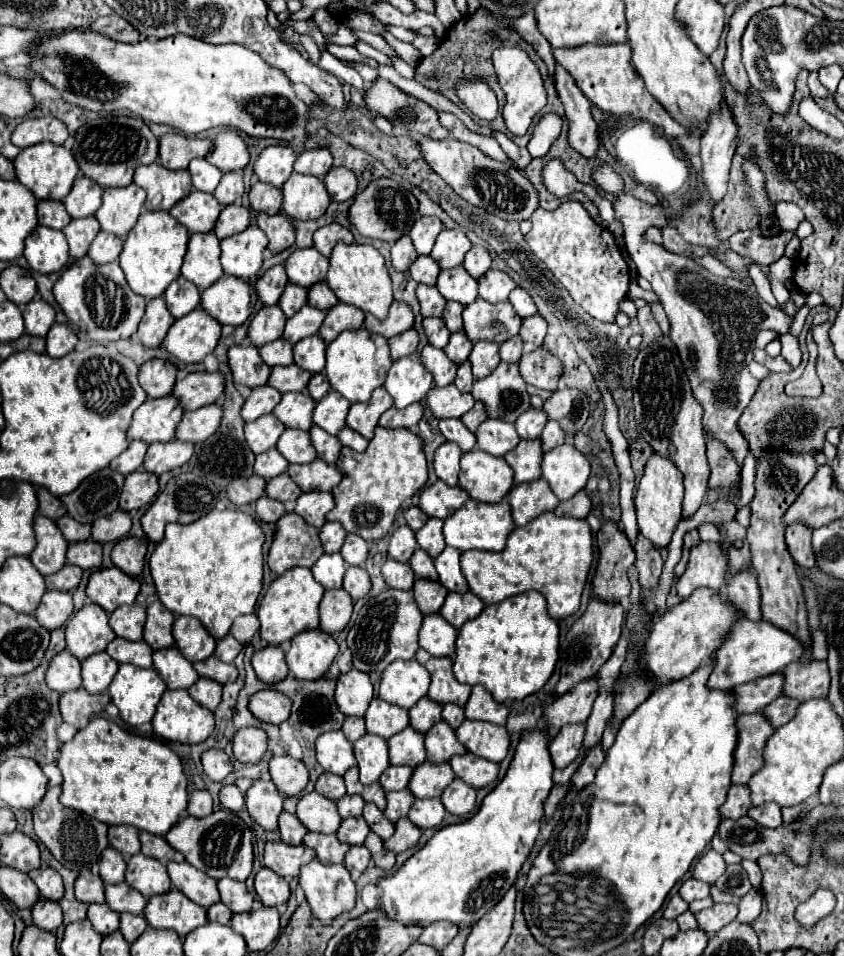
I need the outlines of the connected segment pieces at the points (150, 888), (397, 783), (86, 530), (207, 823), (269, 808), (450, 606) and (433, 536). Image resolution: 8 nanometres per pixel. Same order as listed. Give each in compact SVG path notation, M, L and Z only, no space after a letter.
M137 853L135 857L127 859L127 873L125 881L141 891L147 899L157 893L167 893L171 889L171 881L167 875L167 869L163 863L155 861L153 857L147 857L143 853Z
M389 765L383 775L381 775L381 785L385 791L399 791L399 789L407 789L409 785L409 779L411 779L411 773L413 769L407 767L407 765Z
M69 515L57 519L57 525L59 525L61 533L67 537L69 543L85 541L85 539L89 539L89 535L91 535L91 523L73 521L73 517L69 517Z
M219 809L211 813L209 817L195 819L191 815L185 815L177 825L171 827L171 831L165 835L171 847L181 851L185 855L185 861L191 863L193 867L201 869L213 879L235 879L235 881L245 881L251 873L253 867L253 833L247 827L247 823L237 817L231 811Z
M259 779L245 793L249 815L267 831L277 829L277 817L283 811L283 797L273 781Z
M471 591L467 593L449 593L443 609L439 611L455 629L459 629L465 621L477 617L483 611L485 603Z
M429 519L419 531L417 531L417 543L421 549L425 549L431 557L437 557L445 549L443 539L443 521L441 519Z

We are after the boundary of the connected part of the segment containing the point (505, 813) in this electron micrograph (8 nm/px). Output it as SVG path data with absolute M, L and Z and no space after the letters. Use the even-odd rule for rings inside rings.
M543 723L533 731L525 731L505 779L483 799L479 811L463 823L441 827L399 871L377 881L383 891L377 907L385 917L405 927L425 927L433 921L473 925L499 903L503 893L507 893L517 879L541 827L543 801L553 787L547 745L549 737Z

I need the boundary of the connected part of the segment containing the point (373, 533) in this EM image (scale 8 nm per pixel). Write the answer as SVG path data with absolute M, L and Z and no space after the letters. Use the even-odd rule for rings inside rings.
M377 427L375 437L369 441L369 447L363 453L357 453L349 447L341 449L339 469L343 471L343 481L331 491L335 497L335 509L331 513L327 513L327 521L339 521L347 533L355 533L369 543L379 541L381 537L385 537L391 531L401 505L407 499L411 499L427 483L427 461L425 461L425 453L423 453L423 439L415 433L411 433L409 429Z

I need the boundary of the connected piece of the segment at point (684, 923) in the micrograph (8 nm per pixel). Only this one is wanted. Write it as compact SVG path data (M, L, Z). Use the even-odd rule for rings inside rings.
M689 910L681 915L679 915L679 917L677 917L676 921L677 921L679 929L681 931L695 929L698 926L694 914L692 914Z

